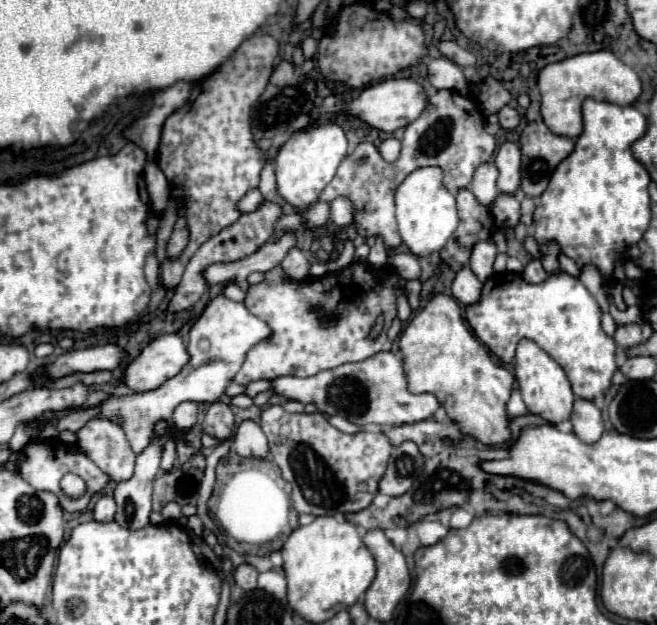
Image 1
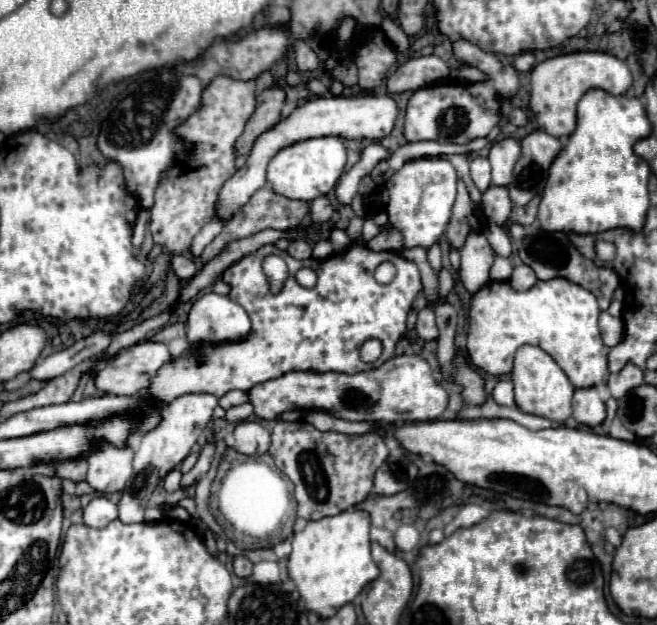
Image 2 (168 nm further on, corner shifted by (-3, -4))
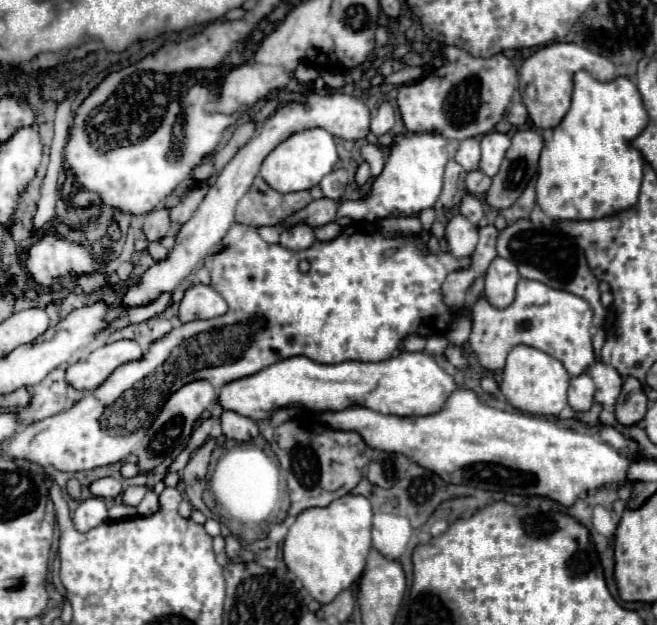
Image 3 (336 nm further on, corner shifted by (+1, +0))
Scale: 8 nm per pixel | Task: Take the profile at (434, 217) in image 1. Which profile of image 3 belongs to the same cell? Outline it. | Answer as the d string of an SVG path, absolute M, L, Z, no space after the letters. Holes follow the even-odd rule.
M436 133L396 137L390 149L390 159L372 183L370 197L360 201L342 201L338 207L338 219L350 217L356 221L376 221L382 217L418 217L420 211L434 209L444 185L444 167L450 161L448 139Z

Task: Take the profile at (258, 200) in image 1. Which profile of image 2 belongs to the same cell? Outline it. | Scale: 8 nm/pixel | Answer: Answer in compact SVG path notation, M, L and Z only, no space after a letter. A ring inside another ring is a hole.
M210 221L210 223L206 223L204 229L192 239L188 251L194 253L196 257L200 257L200 253L204 251L204 247L222 231L222 227L224 227L224 221Z

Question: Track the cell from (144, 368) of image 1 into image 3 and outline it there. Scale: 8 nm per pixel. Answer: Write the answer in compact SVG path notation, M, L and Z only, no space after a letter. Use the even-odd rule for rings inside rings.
M116 341L112 345L102 345L88 357L70 365L66 371L66 381L74 389L94 391L114 373L114 369L128 361L138 361L140 357L144 357L144 349L136 341Z

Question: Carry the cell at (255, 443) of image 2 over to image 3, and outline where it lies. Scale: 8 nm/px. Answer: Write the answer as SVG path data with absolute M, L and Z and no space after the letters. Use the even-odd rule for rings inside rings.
M224 411L220 419L222 419L222 431L228 439L242 443L242 441L256 439L260 435L256 421L252 421L248 417L242 417L242 415L232 413L232 411Z

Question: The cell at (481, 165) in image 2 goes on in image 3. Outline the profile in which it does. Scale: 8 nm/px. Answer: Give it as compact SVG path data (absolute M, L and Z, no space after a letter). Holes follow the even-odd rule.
M464 139L458 145L454 159L466 171L478 171L478 163L480 163L480 143L478 143L478 139Z

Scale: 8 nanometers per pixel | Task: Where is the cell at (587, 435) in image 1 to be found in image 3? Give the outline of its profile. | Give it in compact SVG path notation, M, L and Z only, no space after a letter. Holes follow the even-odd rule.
M582 373L578 377L570 379L570 389L568 389L568 403L576 413L584 413L590 411L592 403L594 403L594 381L588 373Z

